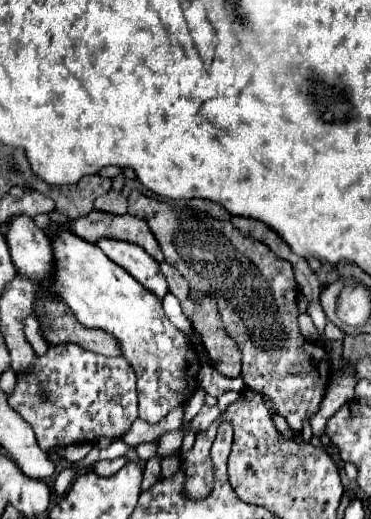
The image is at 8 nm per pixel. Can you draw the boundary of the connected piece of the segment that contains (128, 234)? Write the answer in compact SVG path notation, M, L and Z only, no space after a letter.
M94 209L88 215L72 219L68 223L50 223L44 229L44 233L52 239L60 229L68 229L88 243L96 243L98 239L104 239L104 237L136 243L144 251L148 251L158 263L164 261L160 245L154 239L154 233L150 231L150 227L142 219L132 217L128 213L126 215L112 215L112 213L102 213L102 211Z

